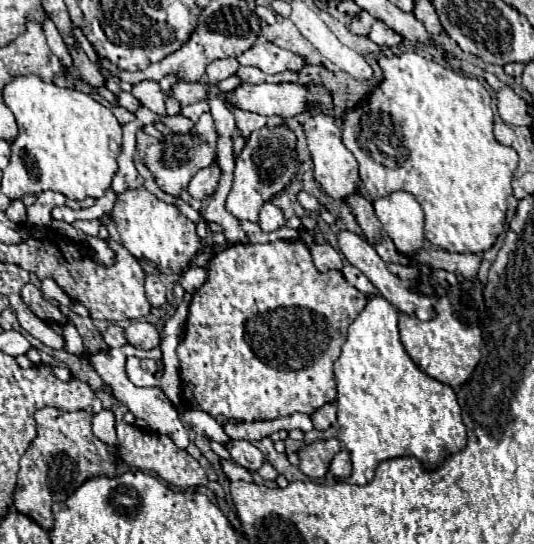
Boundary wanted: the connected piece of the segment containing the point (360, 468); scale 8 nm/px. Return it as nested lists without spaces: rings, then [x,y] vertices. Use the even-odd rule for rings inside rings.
[[[370,297],[366,309],[348,327],[348,337],[340,357],[334,363],[338,385],[338,441],[342,441],[352,459],[352,474],[341,482],[364,485],[372,481],[376,467],[394,457],[416,457],[426,469],[438,469],[446,457],[466,445],[466,427],[460,417],[460,405],[452,387],[422,373],[408,357],[398,335],[398,311],[384,297]]]

